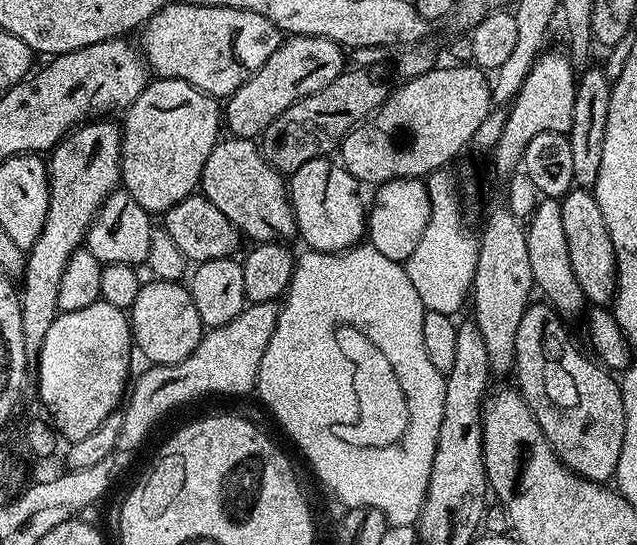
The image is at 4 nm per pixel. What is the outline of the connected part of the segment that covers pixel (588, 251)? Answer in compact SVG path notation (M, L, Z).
M577 186L572 187L561 198L561 202L560 218L568 238L568 259L572 262L572 274L576 274L576 282L580 282L580 290L584 290L591 305L609 305L618 291L618 263L604 214L600 214L600 202L596 202L591 189Z

